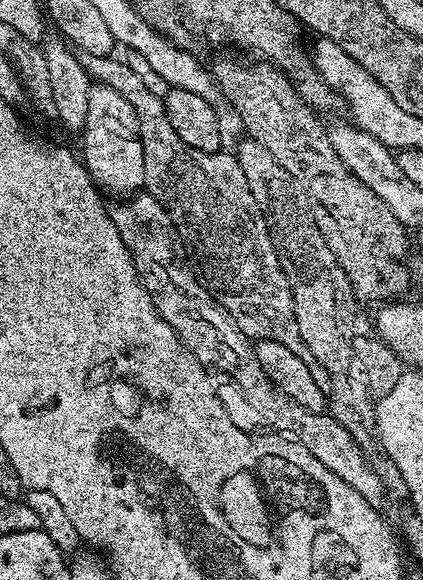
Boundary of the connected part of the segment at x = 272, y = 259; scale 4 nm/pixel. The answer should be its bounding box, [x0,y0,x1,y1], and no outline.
[79,53,318,370]

